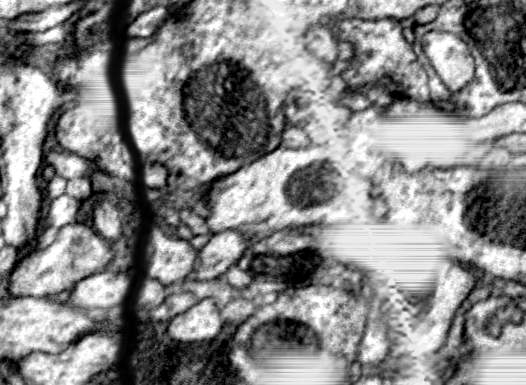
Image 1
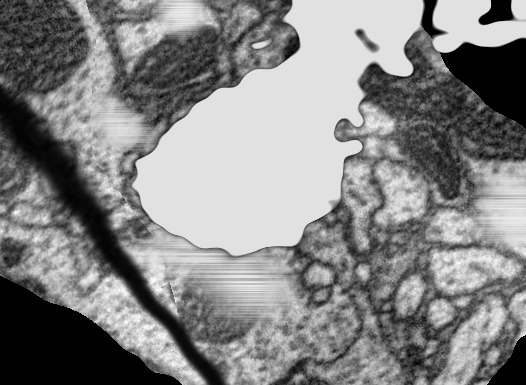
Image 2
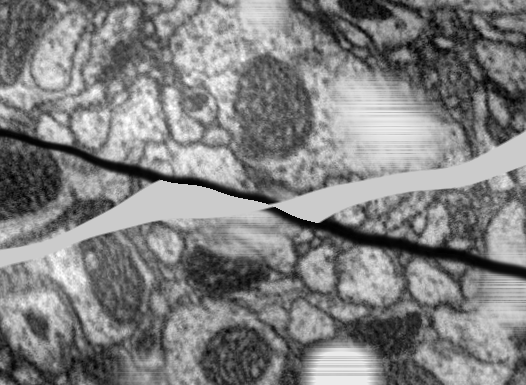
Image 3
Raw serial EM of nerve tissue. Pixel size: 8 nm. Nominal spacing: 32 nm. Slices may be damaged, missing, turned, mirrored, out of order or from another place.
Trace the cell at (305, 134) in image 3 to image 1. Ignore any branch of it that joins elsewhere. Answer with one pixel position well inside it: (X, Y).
(205, 101)

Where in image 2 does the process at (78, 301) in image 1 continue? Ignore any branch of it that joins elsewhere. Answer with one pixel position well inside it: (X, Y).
(453, 227)

